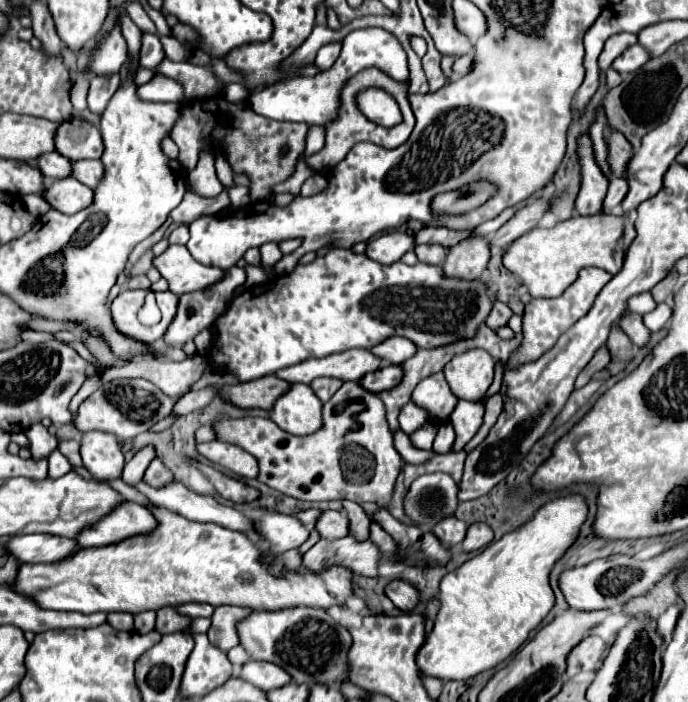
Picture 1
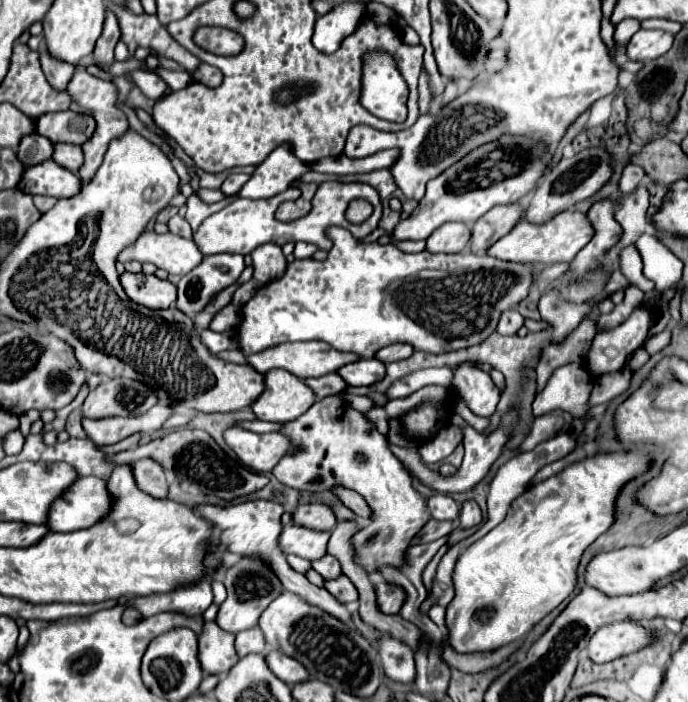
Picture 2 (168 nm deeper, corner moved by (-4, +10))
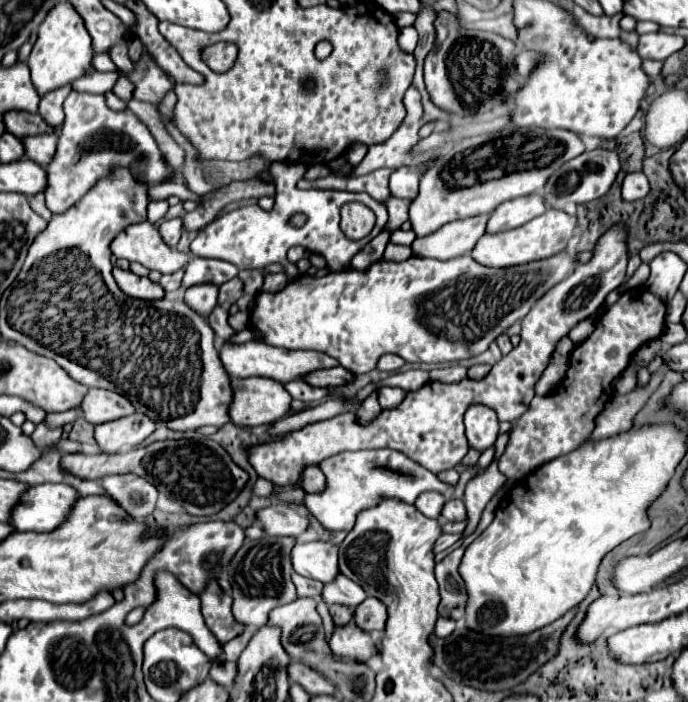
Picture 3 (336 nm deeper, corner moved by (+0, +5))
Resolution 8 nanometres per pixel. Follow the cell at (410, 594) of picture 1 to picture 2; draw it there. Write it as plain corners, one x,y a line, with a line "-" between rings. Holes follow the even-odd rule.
381,581
377,583
377,603
379,603
379,609
387,615
393,615
393,613
399,613
405,599
407,599
407,593
395,585
395,583
387,583
387,581

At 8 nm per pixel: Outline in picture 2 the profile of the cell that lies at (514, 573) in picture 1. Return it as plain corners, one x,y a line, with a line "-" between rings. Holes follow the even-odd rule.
607,453
607,455
595,455
595,457
589,457
589,459
583,459
579,463
573,463
569,467
565,467
561,473
549,477
547,481
535,485
535,487
529,487
525,495
519,497
519,501
515,501
505,517
505,521
501,525
497,525
495,529
491,529
485,537
481,537
479,541
475,541
473,545
469,545
461,557
457,559
455,563
455,571
453,571
453,587
455,587
455,597
453,601
447,605
445,609
445,627
449,631
449,647
455,649
457,653
483,653
483,651
495,651
499,647
505,647
513,641
519,641
521,637
525,637
531,627
535,623
539,623
549,611
553,611
563,599
567,599
573,589
575,589
575,569
577,569
577,563
581,559
581,553
601,535
605,533
605,529
609,529
609,523
613,523
613,499
617,497
619,489
633,477
641,475
645,469
647,469
647,461
649,461
649,455
647,453

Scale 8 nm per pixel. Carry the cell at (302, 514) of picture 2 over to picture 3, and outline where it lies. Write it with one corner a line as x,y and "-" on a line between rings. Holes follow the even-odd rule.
271,504
255,514
255,520
261,522
265,534
269,536
293,536
297,538
301,532
309,528
307,516
297,514
295,508
287,504

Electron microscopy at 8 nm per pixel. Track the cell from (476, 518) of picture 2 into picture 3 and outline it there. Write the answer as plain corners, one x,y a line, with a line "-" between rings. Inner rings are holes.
449,500
445,502
441,510
441,518
447,522
457,522
459,518
465,518
465,516
467,516
467,510
465,510
463,500

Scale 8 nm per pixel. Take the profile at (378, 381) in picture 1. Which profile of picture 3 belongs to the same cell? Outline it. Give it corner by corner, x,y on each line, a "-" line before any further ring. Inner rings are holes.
335,366
329,370
313,370
303,376
303,380
311,386
321,386
321,388
337,388
353,380
353,374
347,374
345,368

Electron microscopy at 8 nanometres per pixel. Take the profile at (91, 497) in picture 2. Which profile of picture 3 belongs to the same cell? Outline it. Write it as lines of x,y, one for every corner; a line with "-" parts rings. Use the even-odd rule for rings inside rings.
35,484
29,486
11,510
9,524
19,530
47,532
65,522
77,492
67,484

